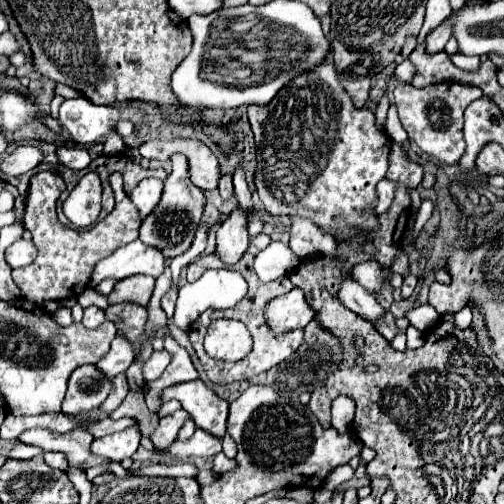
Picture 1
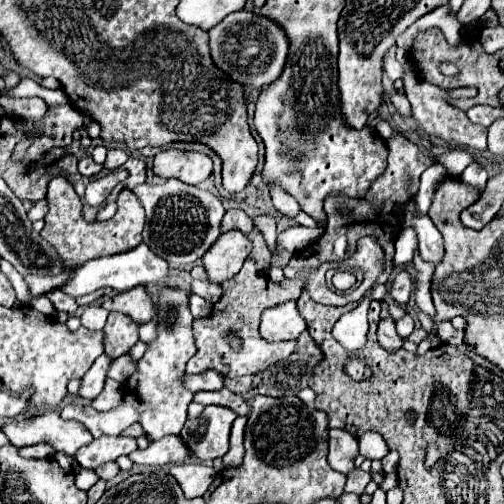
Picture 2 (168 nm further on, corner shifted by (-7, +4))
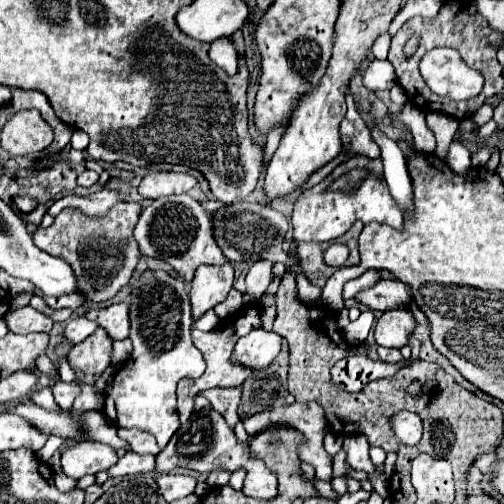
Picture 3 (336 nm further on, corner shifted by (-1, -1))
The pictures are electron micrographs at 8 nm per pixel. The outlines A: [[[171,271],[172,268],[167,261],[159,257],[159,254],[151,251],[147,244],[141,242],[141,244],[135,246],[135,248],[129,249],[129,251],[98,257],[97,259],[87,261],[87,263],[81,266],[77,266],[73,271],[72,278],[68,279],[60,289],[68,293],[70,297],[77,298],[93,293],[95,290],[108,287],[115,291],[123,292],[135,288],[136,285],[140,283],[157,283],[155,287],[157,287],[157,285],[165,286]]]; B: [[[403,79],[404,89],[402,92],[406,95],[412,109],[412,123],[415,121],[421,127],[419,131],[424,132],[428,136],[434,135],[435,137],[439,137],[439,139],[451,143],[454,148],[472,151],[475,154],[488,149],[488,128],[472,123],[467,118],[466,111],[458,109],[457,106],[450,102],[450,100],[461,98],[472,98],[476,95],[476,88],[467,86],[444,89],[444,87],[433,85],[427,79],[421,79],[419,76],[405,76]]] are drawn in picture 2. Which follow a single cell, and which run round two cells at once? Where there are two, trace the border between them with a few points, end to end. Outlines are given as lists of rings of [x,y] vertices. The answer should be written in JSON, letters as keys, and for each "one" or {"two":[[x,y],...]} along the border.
{"A":"one","B":"one"}

